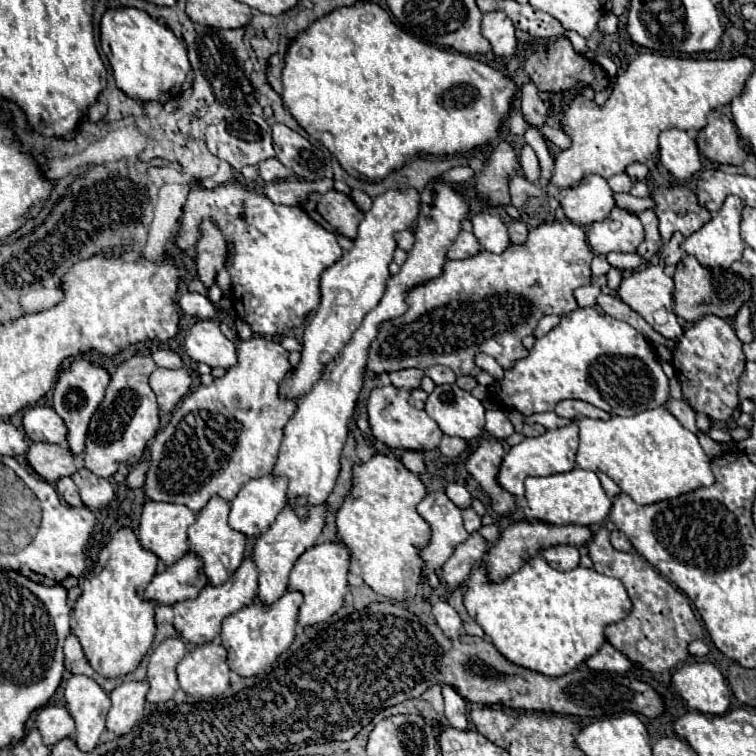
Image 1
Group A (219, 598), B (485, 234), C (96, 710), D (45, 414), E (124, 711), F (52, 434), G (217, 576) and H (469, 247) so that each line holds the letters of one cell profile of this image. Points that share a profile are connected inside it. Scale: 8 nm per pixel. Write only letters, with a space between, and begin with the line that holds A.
A
B
C
D F
E
G
H

